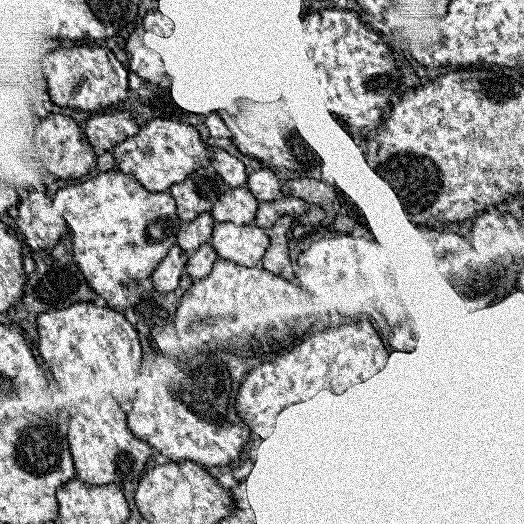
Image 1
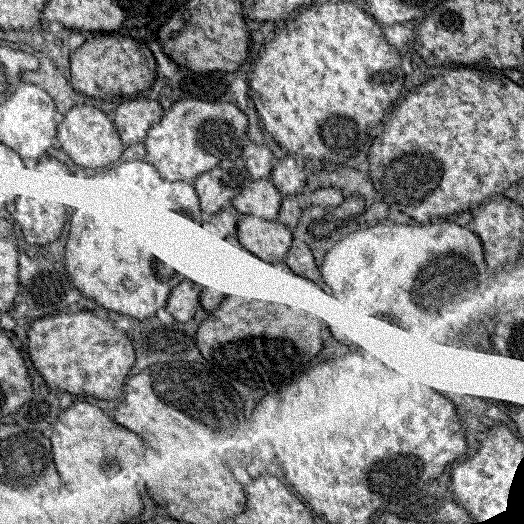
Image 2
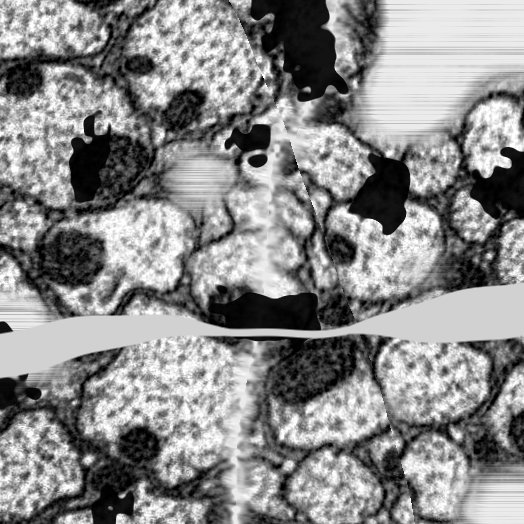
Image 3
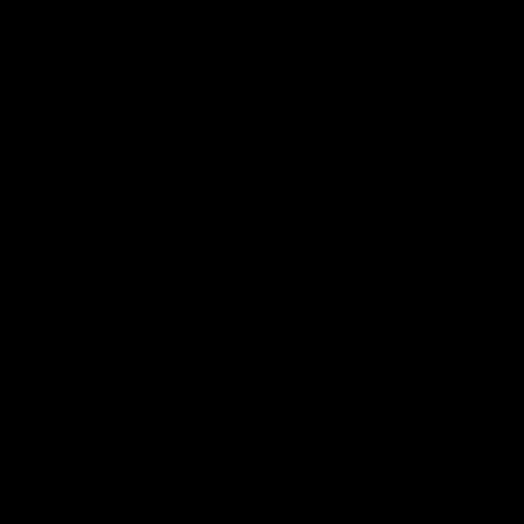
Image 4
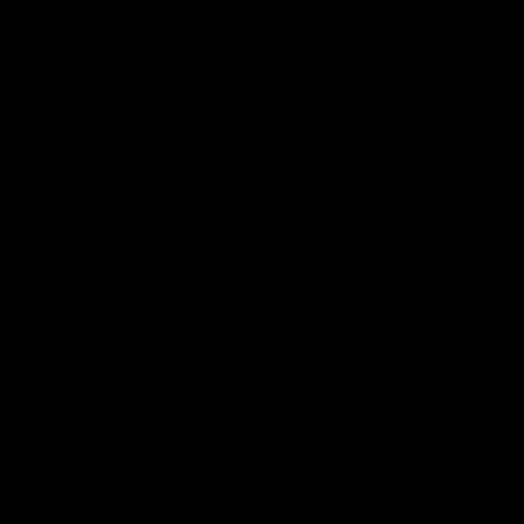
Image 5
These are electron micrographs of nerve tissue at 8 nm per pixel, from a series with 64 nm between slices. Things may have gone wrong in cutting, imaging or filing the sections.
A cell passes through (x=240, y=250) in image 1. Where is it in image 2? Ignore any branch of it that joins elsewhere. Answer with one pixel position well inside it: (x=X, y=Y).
(x=269, y=241)

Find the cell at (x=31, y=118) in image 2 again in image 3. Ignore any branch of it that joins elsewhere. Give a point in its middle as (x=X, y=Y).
(x=495, y=146)

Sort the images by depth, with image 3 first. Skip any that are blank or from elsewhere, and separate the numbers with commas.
3, 1, 2

